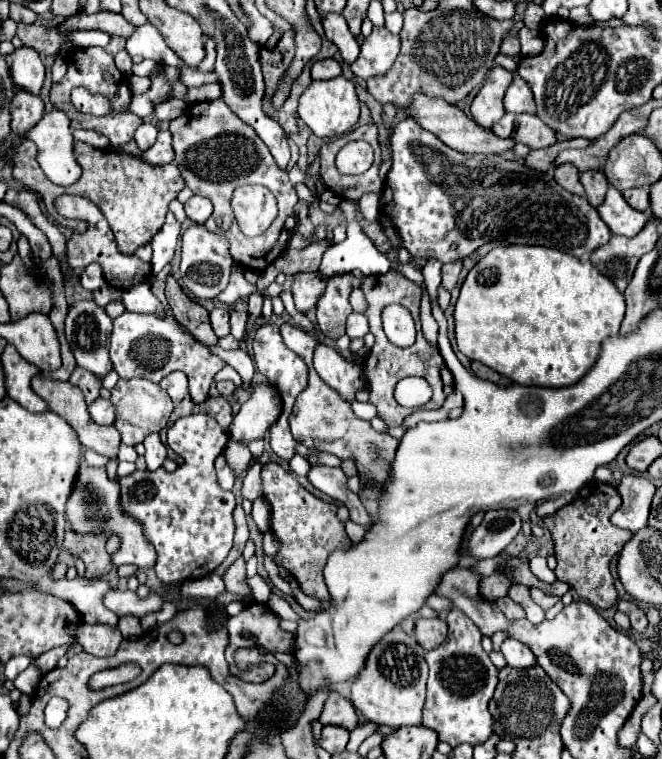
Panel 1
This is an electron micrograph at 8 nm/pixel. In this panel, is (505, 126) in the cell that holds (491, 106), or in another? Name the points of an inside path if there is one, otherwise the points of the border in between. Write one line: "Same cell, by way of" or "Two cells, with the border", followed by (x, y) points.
Two cells, with the border (490, 130), (492, 128), (492, 125), (500, 121), (500, 119), (502, 119), (502, 117), (507, 112)

